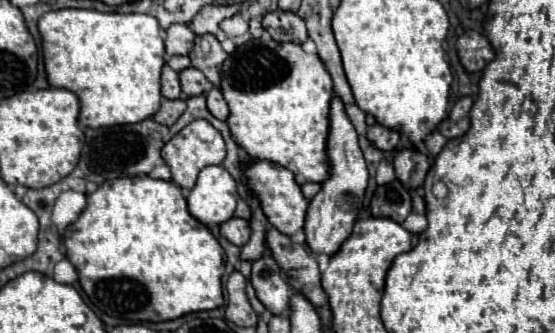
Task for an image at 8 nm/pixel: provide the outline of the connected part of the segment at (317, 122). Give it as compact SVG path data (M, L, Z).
M269 34L239 46L221 68L221 86L229 104L227 126L231 138L253 160L271 160L295 174L297 184L323 182L327 178L329 160L325 154L325 138L329 132L329 102L333 98L333 82L317 54L305 54L299 44L279 44Z

